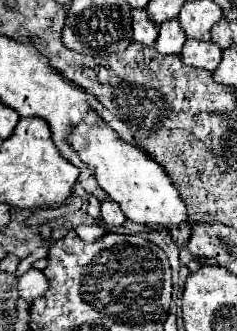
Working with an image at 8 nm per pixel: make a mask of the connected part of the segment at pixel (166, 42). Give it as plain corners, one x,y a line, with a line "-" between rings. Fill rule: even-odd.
171,19
161,25
159,37
155,41
155,49
161,55
179,55
183,49
183,43
185,43
185,33
183,33
179,21

